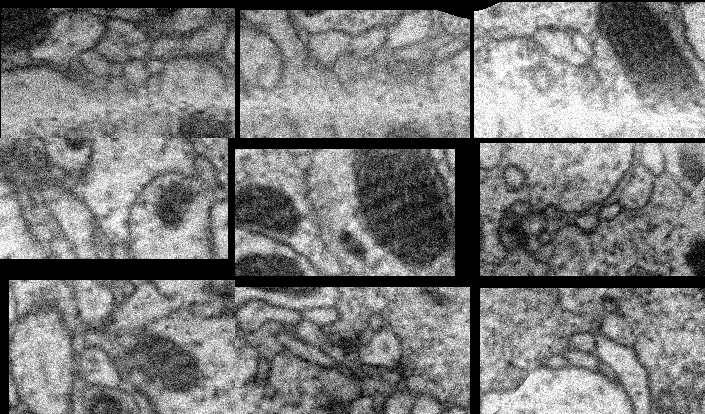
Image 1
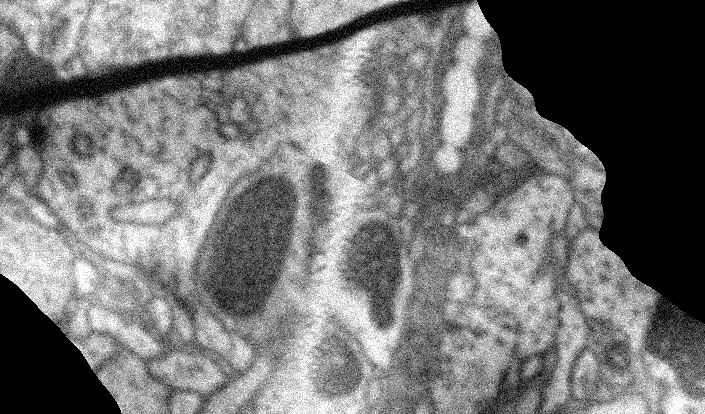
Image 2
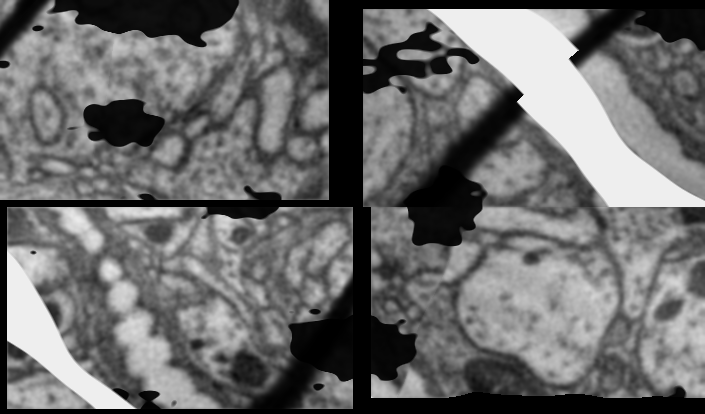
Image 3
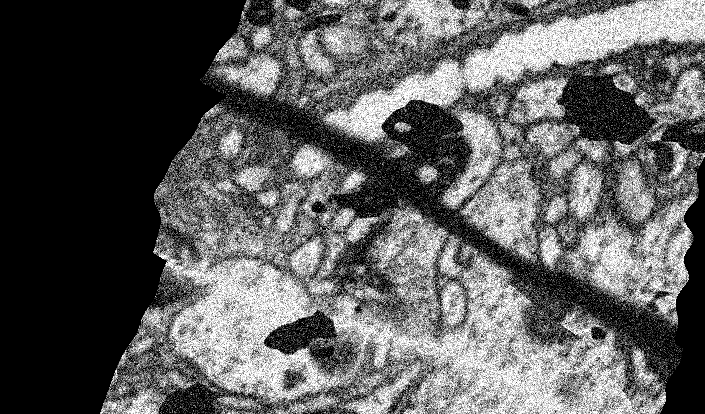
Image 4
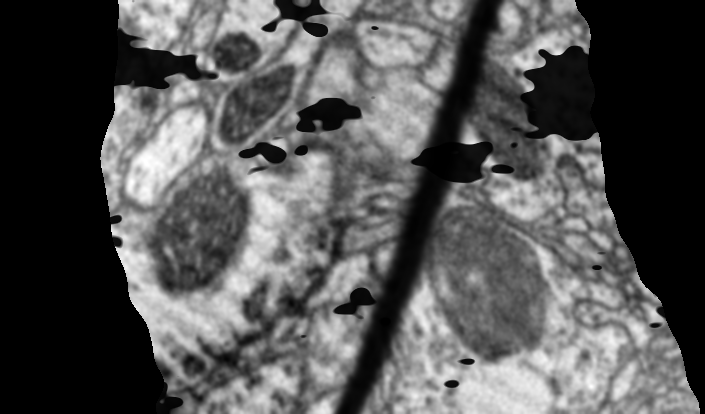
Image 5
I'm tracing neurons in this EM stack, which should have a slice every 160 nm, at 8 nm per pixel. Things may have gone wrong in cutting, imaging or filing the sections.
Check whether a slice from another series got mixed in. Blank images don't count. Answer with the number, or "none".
none

